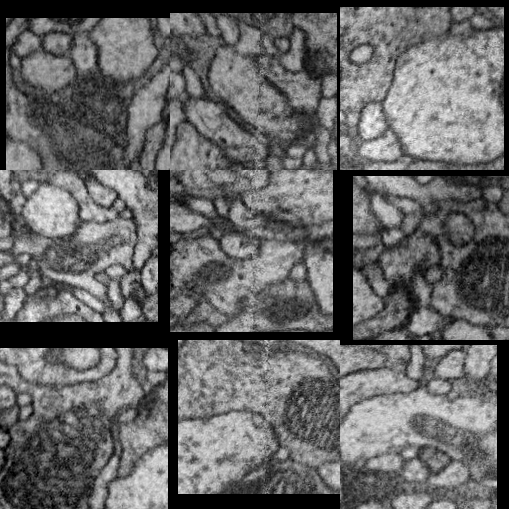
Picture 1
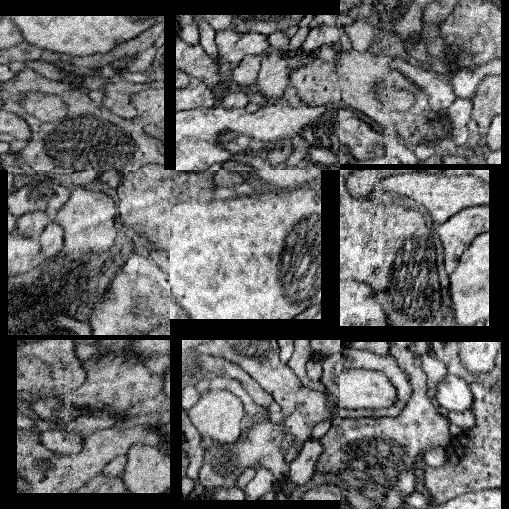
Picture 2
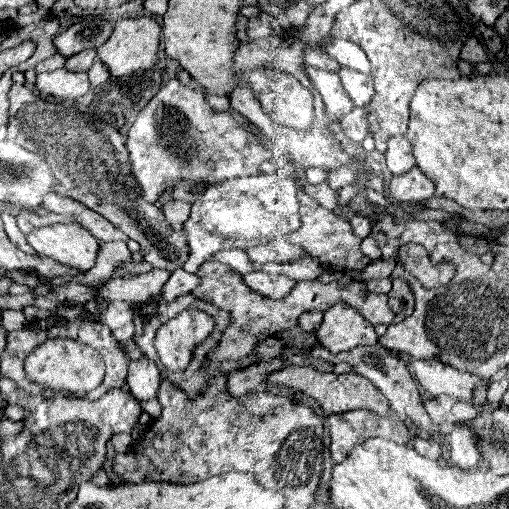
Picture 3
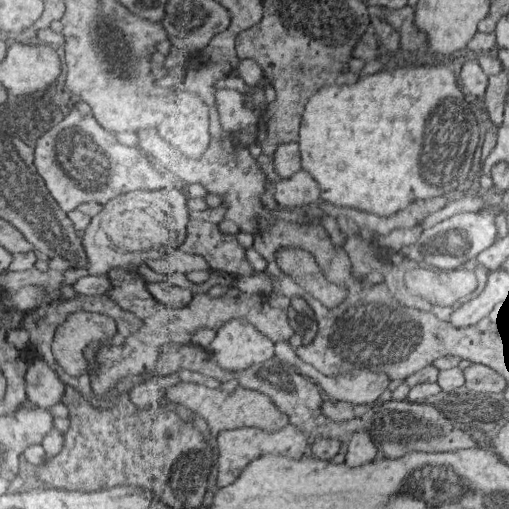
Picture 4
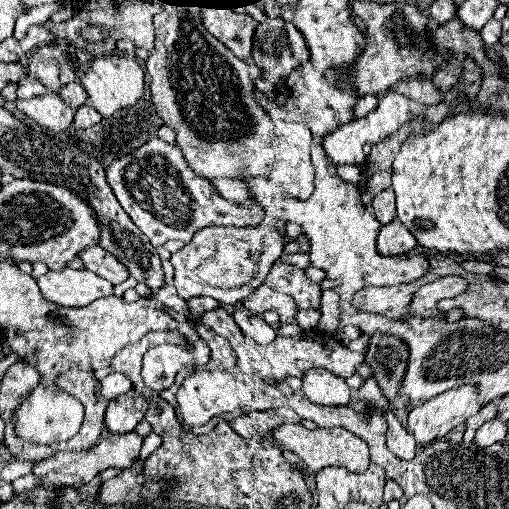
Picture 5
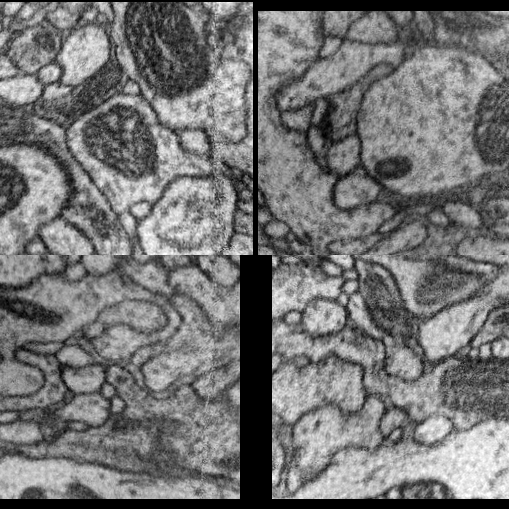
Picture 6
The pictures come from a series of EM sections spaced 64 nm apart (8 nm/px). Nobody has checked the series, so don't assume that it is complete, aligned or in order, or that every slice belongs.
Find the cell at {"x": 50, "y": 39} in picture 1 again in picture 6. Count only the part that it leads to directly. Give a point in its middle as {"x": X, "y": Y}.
{"x": 48, "y": 74}

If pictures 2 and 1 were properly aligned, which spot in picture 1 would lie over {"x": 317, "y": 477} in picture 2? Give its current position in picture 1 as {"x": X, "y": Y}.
{"x": 177, "y": 282}

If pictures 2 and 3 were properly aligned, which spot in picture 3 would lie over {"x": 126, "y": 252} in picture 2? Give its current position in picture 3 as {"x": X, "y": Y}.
{"x": 168, "y": 77}

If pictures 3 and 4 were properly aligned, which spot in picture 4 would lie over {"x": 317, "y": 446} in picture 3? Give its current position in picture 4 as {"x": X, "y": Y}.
{"x": 207, "y": 468}

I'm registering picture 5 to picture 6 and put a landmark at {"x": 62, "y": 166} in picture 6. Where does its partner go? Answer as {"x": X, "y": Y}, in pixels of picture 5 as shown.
{"x": 105, "y": 203}

